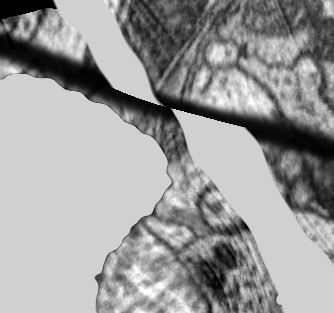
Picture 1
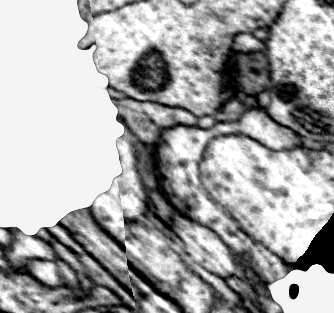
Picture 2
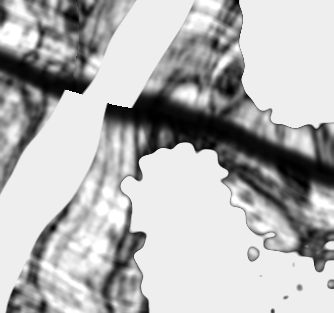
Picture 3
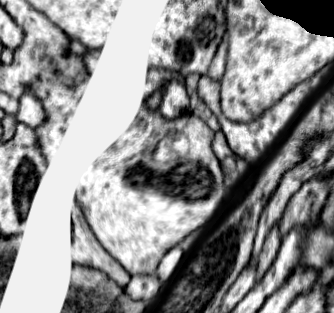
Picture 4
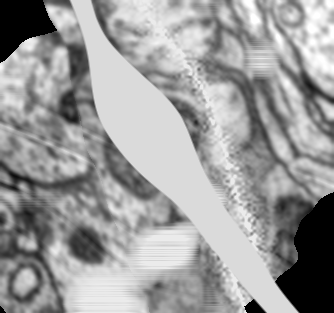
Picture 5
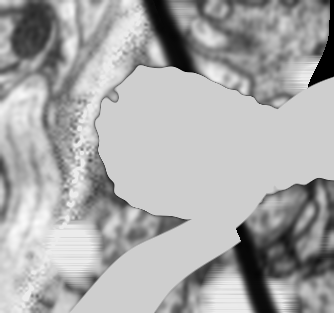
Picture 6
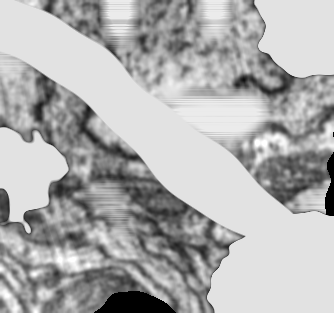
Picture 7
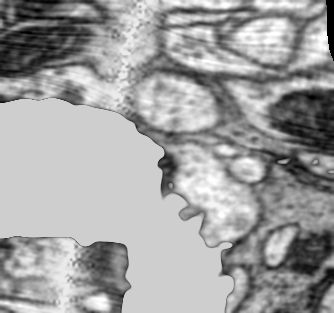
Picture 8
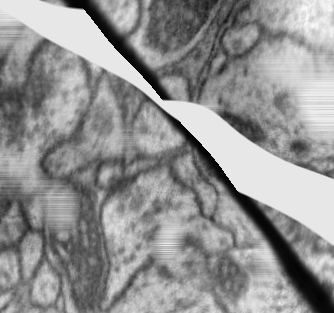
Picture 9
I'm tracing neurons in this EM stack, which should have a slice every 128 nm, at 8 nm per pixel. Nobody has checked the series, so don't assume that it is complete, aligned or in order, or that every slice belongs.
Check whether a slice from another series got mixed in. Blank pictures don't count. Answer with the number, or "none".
7

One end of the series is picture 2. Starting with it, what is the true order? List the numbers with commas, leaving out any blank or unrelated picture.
2, 4, 1, 9, 8, 5, 6, 3

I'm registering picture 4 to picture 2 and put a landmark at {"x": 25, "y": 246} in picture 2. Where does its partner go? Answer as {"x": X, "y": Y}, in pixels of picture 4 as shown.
{"x": 271, "y": 291}

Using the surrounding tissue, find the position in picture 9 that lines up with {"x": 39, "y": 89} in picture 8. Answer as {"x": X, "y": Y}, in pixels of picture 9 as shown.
{"x": 131, "y": 257}

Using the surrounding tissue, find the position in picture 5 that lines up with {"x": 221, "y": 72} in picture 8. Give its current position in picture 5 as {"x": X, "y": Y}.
{"x": 275, "y": 137}

